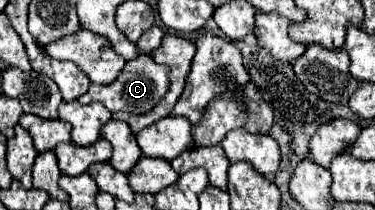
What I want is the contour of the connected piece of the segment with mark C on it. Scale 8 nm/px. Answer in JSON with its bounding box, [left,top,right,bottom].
[79,55,169,115]

